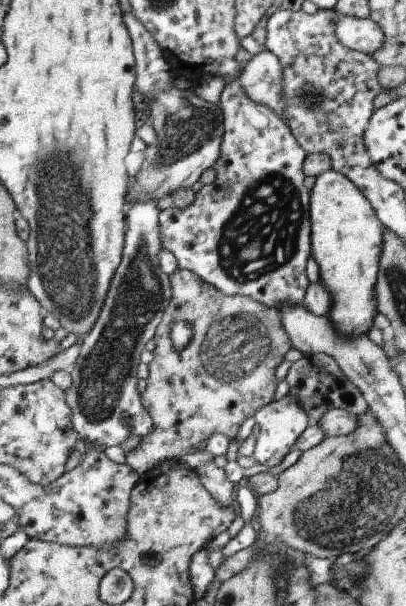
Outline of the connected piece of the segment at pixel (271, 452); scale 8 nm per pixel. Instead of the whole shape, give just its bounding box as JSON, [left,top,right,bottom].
[252,394,309,467]

